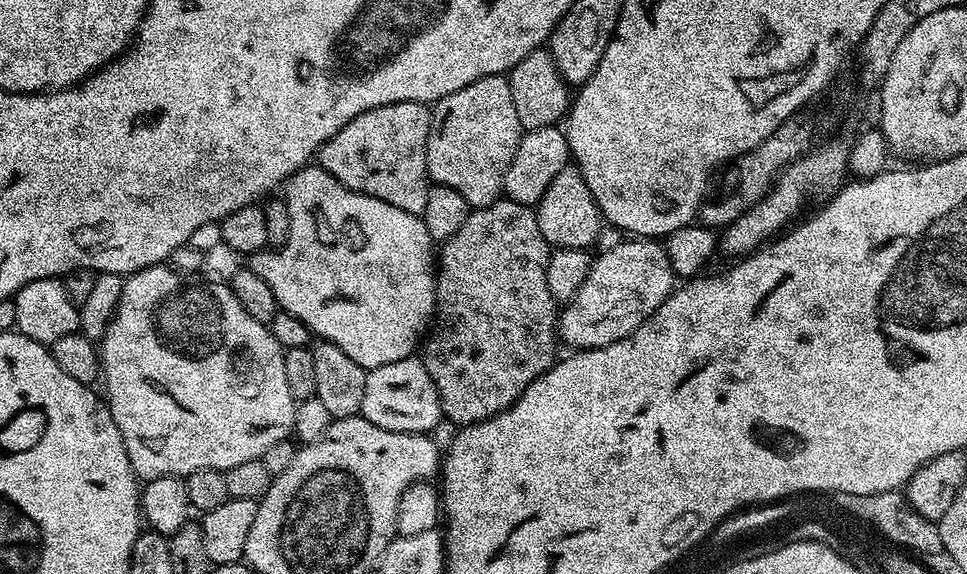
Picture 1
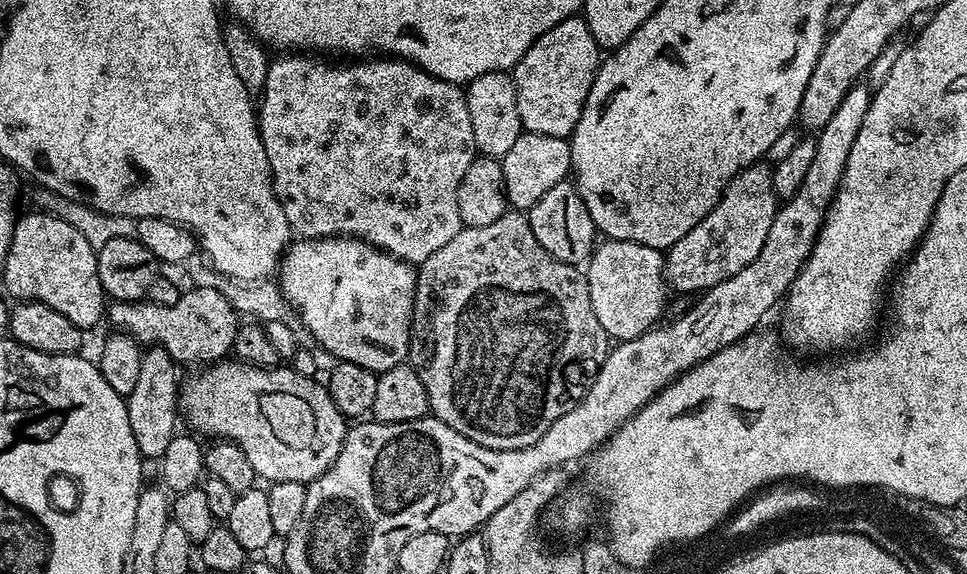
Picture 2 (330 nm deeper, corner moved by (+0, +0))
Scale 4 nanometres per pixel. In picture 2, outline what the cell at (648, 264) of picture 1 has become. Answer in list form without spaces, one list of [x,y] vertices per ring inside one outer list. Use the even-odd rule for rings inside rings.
[[[757,162],[741,170],[728,183],[714,210],[710,210],[710,214],[706,214],[686,238],[678,238],[678,242],[667,249],[664,279],[669,289],[703,293],[718,286],[718,282],[726,282],[726,278],[734,278],[738,270],[750,266],[750,262],[758,258],[778,207],[772,185],[772,168],[766,165]]]

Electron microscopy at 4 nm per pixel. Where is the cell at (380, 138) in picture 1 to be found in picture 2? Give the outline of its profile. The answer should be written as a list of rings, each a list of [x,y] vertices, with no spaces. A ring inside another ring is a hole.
[[[280,54],[271,61],[266,74],[266,86],[258,96],[258,127],[262,146],[266,150],[268,165],[272,171],[272,189],[286,214],[286,222],[297,237],[305,240],[321,240],[327,236],[354,236],[365,240],[375,248],[381,248],[399,260],[418,266],[434,250],[446,246],[462,227],[458,214],[458,186],[470,170],[470,162],[478,153],[474,142],[474,126],[470,126],[470,110],[465,89],[437,76],[431,76],[417,64],[399,58],[364,58],[359,62],[327,64],[327,59],[312,54]]]

